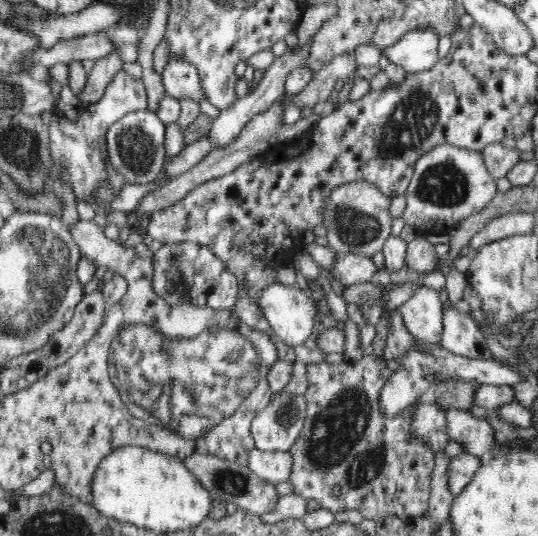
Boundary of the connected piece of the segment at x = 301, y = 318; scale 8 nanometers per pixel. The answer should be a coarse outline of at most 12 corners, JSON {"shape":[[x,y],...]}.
{"shape":[[273,284],[258,299],[283,345],[305,345],[321,308],[297,286]]}

